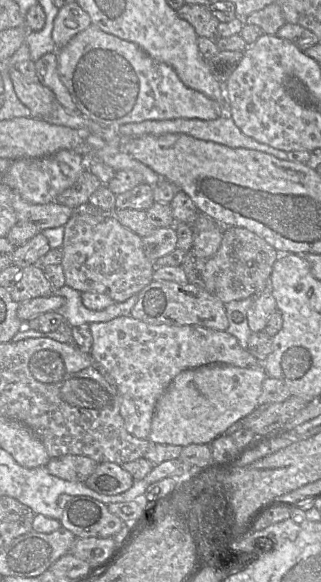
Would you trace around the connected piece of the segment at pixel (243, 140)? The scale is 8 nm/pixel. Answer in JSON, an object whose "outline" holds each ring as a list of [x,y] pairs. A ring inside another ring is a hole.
{"outline":[[[223,115],[214,120],[176,118],[171,120],[148,120],[140,123],[129,123],[118,128],[122,138],[131,138],[143,135],[164,135],[164,134],[187,134],[204,141],[212,141],[231,148],[248,148],[271,154],[279,159],[289,160],[286,151],[273,148],[267,144],[260,143],[245,135],[233,119],[228,115]]]}

